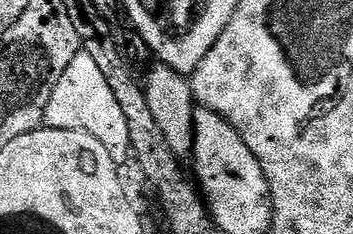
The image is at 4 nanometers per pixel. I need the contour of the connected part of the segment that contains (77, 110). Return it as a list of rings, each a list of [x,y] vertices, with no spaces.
[[[83,51],[68,63],[68,71],[60,75],[60,83],[56,83],[52,99],[48,99],[44,125],[47,129],[79,129],[100,139],[100,143],[108,147],[108,155],[112,155],[116,162],[125,162],[125,157],[131,156],[128,119],[124,119],[124,111],[120,111],[120,103],[116,103],[116,96],[108,87],[100,67]]]

